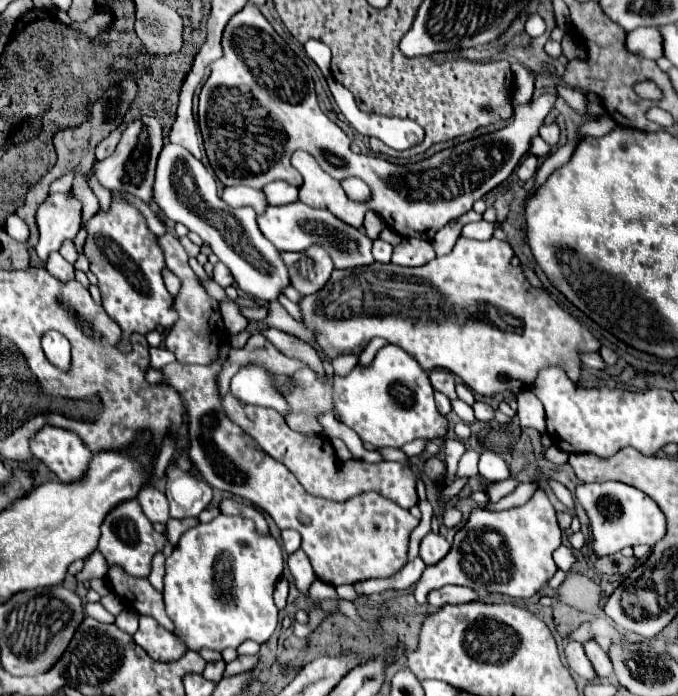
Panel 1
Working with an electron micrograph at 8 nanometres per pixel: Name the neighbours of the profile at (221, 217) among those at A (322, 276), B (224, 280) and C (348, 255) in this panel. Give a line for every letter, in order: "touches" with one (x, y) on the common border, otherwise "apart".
A: touches (287, 267)
B: touches (228, 270)
C: touches (265, 236)

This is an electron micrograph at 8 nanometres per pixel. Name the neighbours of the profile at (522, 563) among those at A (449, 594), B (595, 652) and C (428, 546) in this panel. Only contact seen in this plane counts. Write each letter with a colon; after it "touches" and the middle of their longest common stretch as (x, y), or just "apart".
A: touches (448, 585)
B: apart
C: touches (441, 558)

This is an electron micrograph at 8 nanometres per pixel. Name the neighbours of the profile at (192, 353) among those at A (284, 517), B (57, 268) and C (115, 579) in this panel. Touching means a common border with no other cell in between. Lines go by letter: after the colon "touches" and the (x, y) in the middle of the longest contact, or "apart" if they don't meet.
A: touches (219, 350)
B: apart
C: apart

